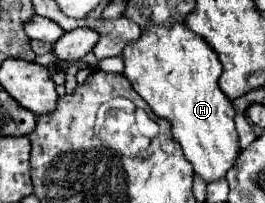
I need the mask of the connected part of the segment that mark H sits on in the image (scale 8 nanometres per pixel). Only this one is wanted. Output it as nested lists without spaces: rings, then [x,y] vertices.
[[[176,22],[172,26],[148,24],[142,28],[136,42],[124,46],[122,58],[124,76],[130,80],[132,88],[146,100],[154,116],[172,122],[172,136],[182,146],[184,156],[192,162],[194,172],[206,182],[224,178],[240,154],[240,148],[232,100],[218,88],[222,64],[216,52],[202,36],[188,30],[182,22]]]

